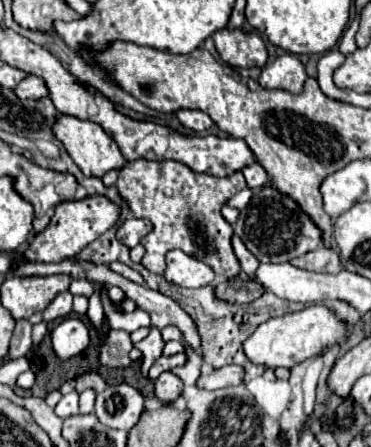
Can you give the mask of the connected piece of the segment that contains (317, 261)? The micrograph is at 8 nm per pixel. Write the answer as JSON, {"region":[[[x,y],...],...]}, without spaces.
{"region":[[[320,247],[312,253],[306,253],[304,257],[296,257],[296,261],[290,261],[292,265],[306,269],[306,271],[318,271],[318,273],[338,273],[340,267],[340,255],[334,249]]]}

